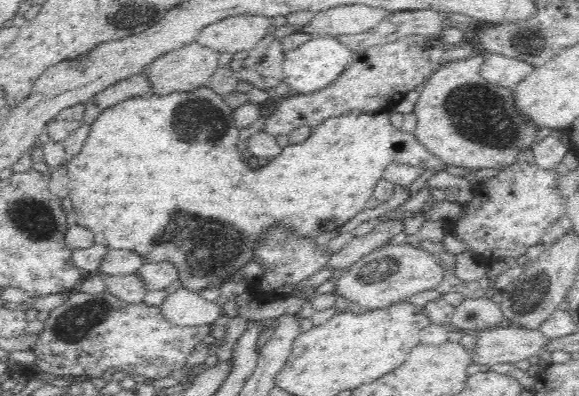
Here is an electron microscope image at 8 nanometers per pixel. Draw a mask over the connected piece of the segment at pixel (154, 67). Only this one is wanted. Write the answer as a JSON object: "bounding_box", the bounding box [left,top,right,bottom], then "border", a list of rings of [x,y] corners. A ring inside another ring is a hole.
{"bounding_box":[144,42,221,96],"border":[[[196,42],[160,57],[144,71],[150,81],[150,95],[166,96],[178,91],[196,91],[198,87],[206,86],[220,67],[220,57],[221,54],[215,49],[203,47]]]}

